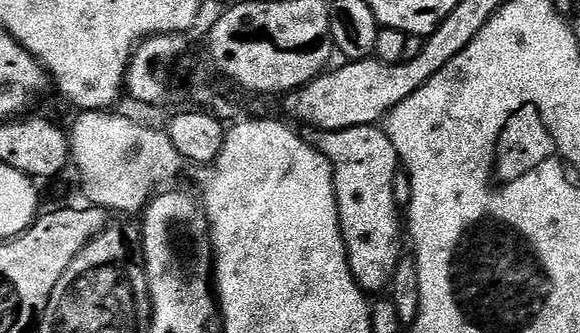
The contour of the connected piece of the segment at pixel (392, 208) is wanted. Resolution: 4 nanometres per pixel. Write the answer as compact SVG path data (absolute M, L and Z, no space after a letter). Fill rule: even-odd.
M360 125L350 129L331 129L316 134L317 150L328 159L333 168L333 182L337 192L337 210L341 220L341 234L345 240L345 250L349 256L349 266L357 284L366 294L377 295L380 289L388 290L393 284L395 267L401 261L401 233L403 237L403 217L392 191L399 160L395 147L384 128L377 125Z

